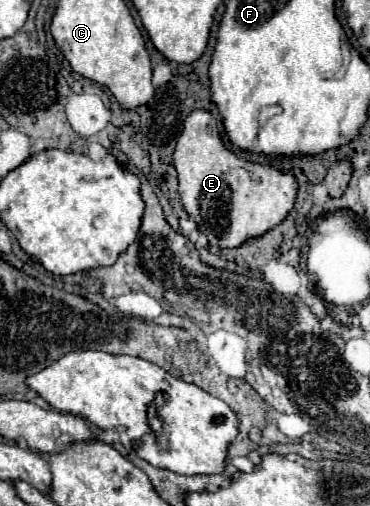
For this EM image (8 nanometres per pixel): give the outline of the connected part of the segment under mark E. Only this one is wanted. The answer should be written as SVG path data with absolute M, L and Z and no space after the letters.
M196 109L186 117L184 131L176 143L174 165L184 209L198 223L210 245L240 247L248 237L260 237L278 225L294 207L296 177L290 171L234 155L222 143L218 121L210 111Z

